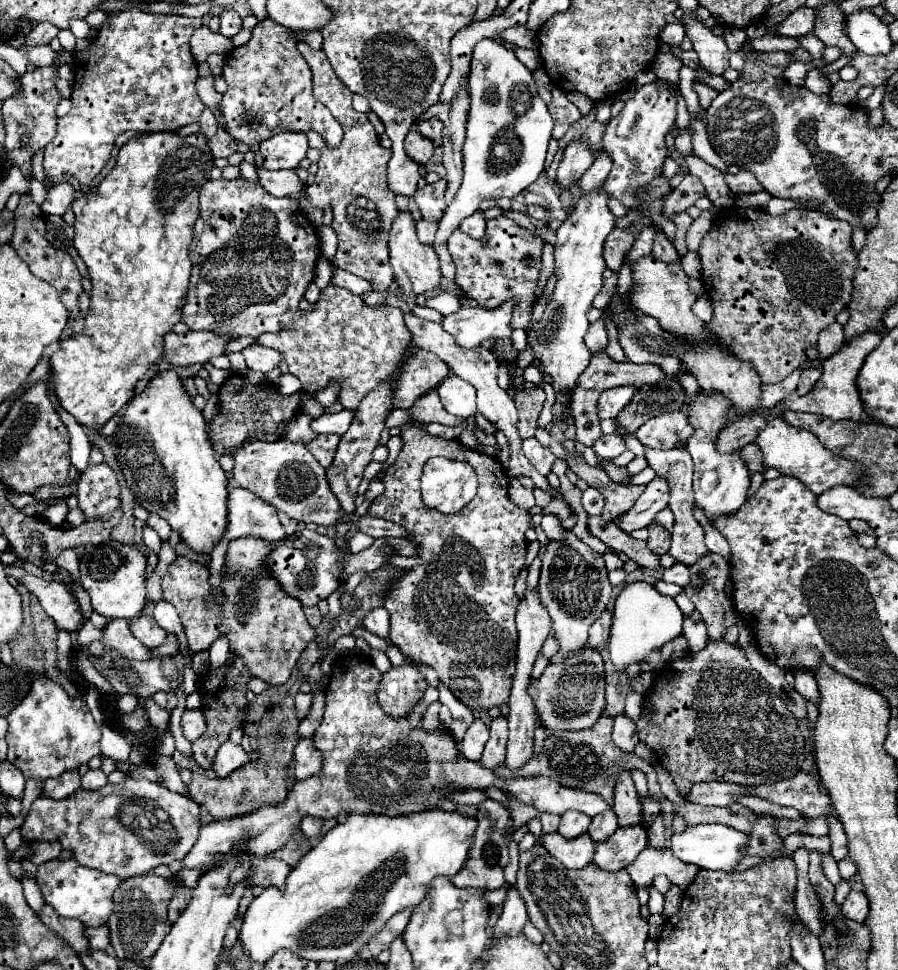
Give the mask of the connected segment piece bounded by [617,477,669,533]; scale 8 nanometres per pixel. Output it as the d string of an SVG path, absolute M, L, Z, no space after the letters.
M655 477L643 495L637 499L633 509L625 513L625 517L617 519L617 525L625 529L625 533L631 533L635 529L643 529L649 525L649 521L655 519L655 515L665 509L669 503L669 483L663 477Z

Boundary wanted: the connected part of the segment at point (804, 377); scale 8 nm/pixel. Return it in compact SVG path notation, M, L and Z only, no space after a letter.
M801 369L801 381L799 381L799 387L797 387L797 393L799 395L805 395L813 389L813 385L819 381L821 377L821 369Z

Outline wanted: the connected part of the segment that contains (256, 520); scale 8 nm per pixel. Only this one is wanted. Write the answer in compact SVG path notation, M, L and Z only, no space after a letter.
M235 487L229 491L229 523L225 527L225 533L221 537L221 541L213 547L211 551L211 577L209 578L209 584L211 585L211 592L215 595L216 602L219 606L223 604L223 597L221 593L221 579L222 572L225 571L224 558L227 550L227 545L231 539L237 539L237 537L245 537L245 535L257 535L261 539L267 539L267 541L281 541L285 539L285 531L283 531L283 525L279 523L279 517L277 517L277 509L273 509L269 503L261 501L255 493L251 491L245 491L241 487Z

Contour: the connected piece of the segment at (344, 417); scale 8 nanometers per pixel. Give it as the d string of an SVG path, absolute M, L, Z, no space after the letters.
M343 409L343 411L339 411L339 413L335 413L335 415L323 413L321 417L313 419L311 427L313 427L317 433L335 433L335 435L343 435L343 433L349 429L351 421L353 421L353 411Z

